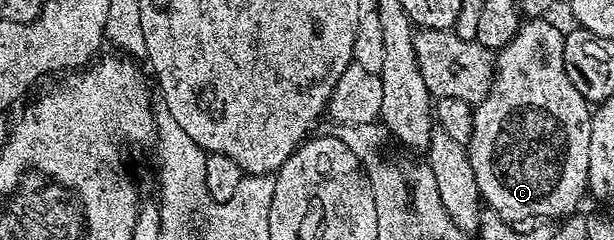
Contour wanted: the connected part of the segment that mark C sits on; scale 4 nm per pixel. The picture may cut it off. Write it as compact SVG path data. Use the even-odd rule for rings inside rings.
M546 17L526 19L517 36L495 54L495 79L485 98L475 106L473 136L465 143L469 164L473 164L473 173L477 176L479 197L490 213L512 224L520 224L526 218L562 220L580 209L579 201L588 193L593 110L581 92L573 88L569 76L565 76L564 31L547 21L551 20Z

